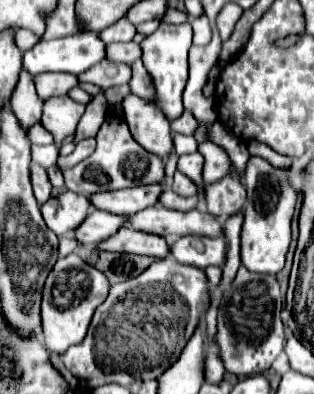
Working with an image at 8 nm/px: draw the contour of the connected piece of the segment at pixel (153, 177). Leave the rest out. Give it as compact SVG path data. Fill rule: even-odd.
M108 117L102 123L100 135L98 135L98 145L92 157L86 161L78 163L72 169L64 171L66 187L74 193L80 195L92 195L100 191L114 191L114 189L124 189L124 187L138 187L138 185L152 185L160 183L164 179L164 163L162 159L156 159L156 155L148 155L134 137L130 135L130 129L124 119L118 117Z

